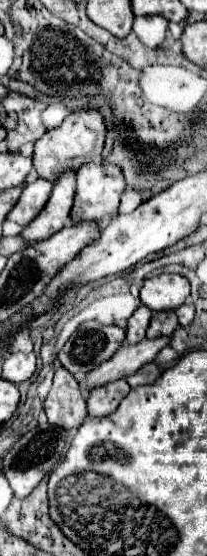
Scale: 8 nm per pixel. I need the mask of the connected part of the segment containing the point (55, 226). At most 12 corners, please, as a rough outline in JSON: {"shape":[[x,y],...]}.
{"shape":[[76,171],[54,183],[46,207],[20,235],[36,243],[70,221]]}

